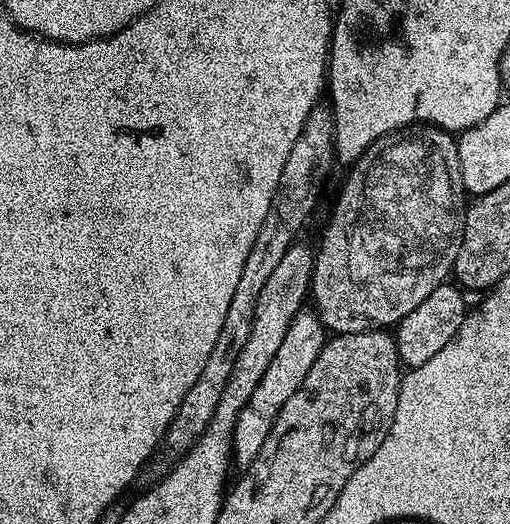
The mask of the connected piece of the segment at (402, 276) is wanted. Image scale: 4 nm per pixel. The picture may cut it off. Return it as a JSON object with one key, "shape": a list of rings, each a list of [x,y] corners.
{"shape":[[[415,125],[403,127],[377,139],[367,151],[349,168],[350,176],[342,185],[342,192],[330,211],[322,244],[317,244],[314,256],[314,279],[310,282],[313,310],[322,321],[327,332],[334,335],[381,331],[393,328],[401,319],[408,317],[432,289],[451,278],[452,261],[402,261],[394,259],[394,163],[402,177],[410,177],[410,169],[426,169],[428,165],[412,163],[444,163],[444,175],[438,177],[438,187],[465,187],[461,180],[458,139],[451,132],[438,127]]]}

